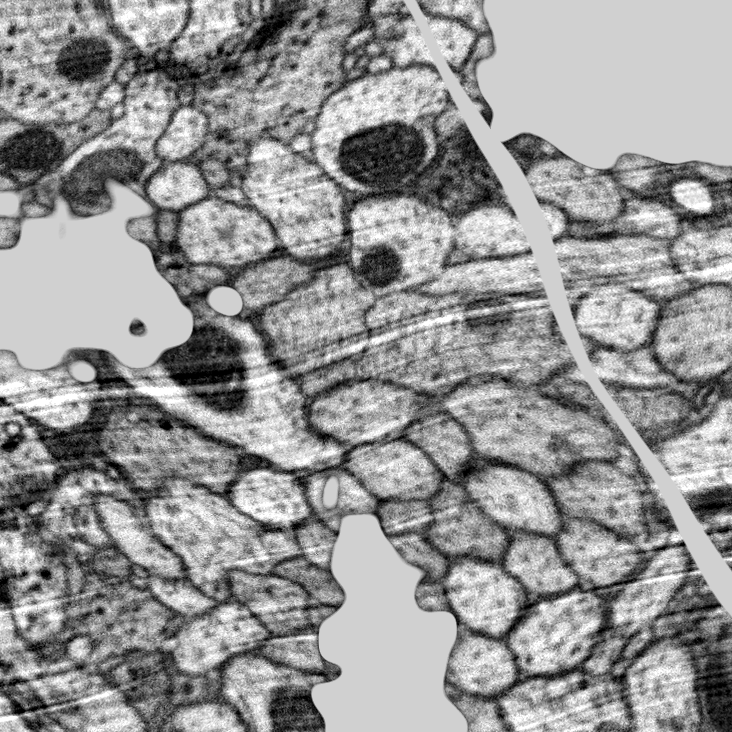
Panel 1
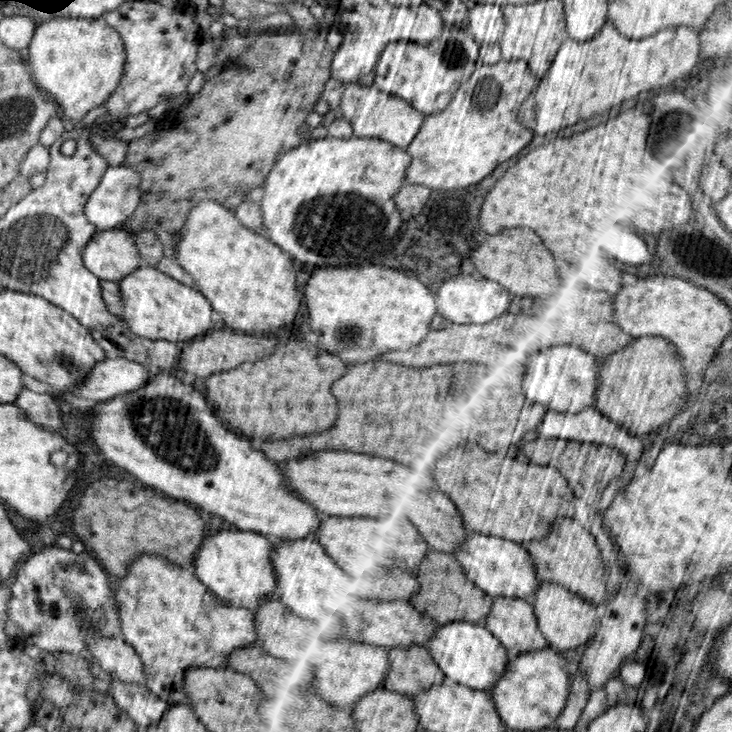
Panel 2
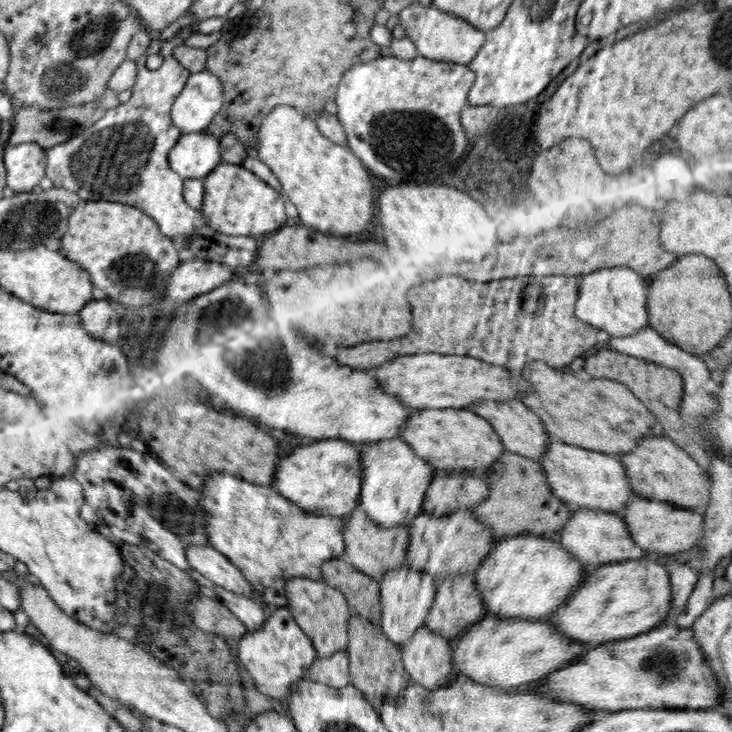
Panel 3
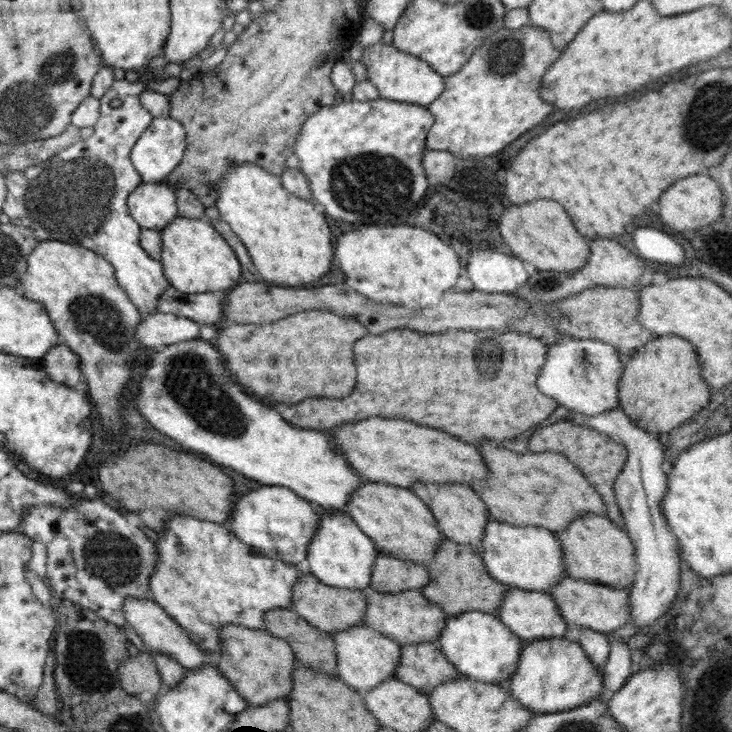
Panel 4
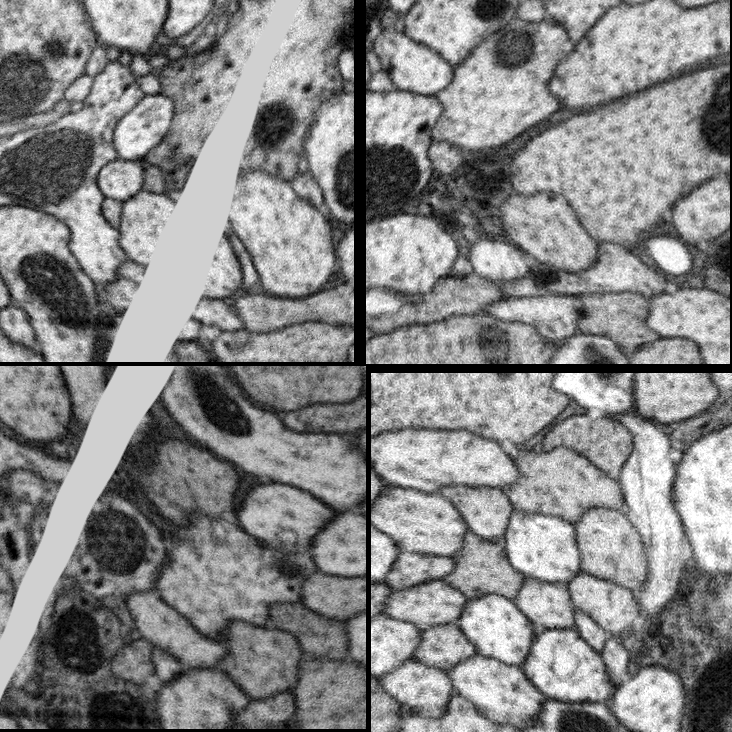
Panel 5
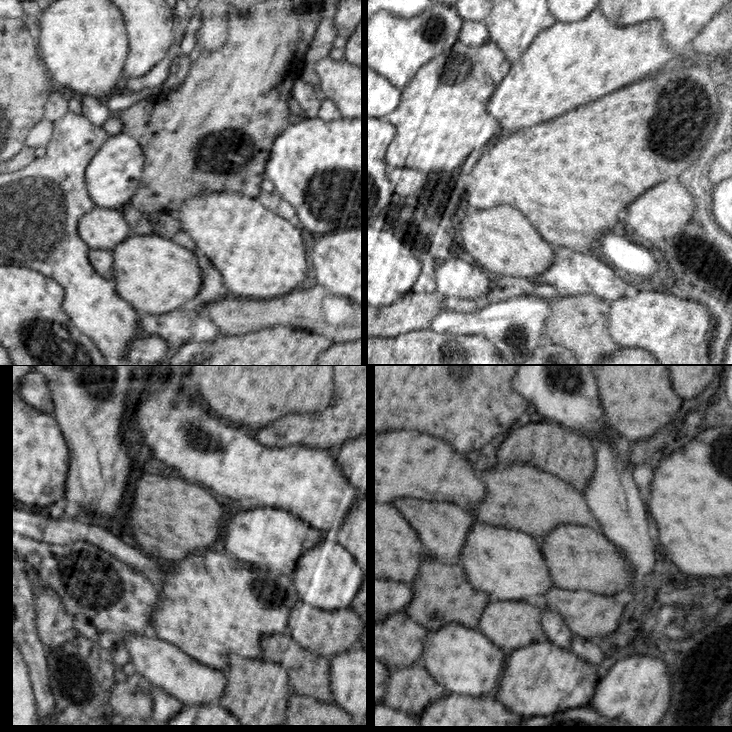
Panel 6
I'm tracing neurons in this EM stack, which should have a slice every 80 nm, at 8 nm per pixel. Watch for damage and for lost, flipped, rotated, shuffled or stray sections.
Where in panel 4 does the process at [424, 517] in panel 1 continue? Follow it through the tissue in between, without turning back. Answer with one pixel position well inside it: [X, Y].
[391, 575]

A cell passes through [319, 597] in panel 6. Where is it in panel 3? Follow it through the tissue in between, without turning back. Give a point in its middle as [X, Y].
[395, 489]

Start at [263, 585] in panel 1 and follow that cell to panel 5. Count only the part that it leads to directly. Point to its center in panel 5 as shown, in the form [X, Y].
[263, 661]

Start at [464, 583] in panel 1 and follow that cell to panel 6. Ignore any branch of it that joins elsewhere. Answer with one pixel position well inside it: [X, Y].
[464, 661]

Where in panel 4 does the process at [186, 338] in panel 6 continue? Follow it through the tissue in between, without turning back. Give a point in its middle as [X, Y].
[205, 308]

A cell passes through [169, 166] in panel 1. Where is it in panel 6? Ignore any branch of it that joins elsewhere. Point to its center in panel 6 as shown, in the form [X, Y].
[103, 228]

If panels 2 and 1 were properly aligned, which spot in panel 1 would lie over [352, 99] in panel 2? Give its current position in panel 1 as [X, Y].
[394, 34]

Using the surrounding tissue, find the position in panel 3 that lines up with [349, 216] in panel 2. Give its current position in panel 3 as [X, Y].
[417, 132]

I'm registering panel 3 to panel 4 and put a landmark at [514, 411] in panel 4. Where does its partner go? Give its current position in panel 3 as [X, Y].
[564, 344]

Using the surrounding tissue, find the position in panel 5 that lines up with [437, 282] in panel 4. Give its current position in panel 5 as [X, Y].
[436, 265]

